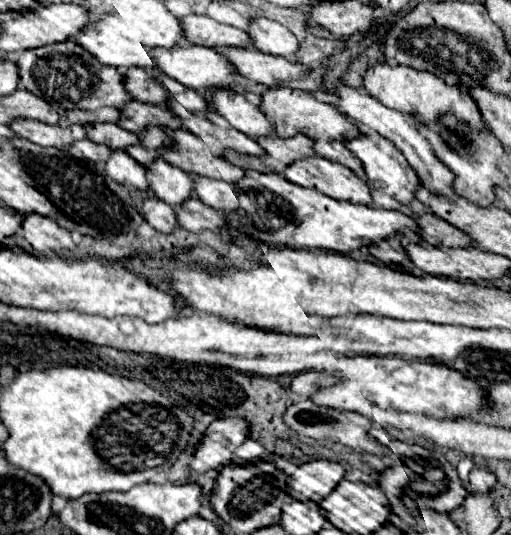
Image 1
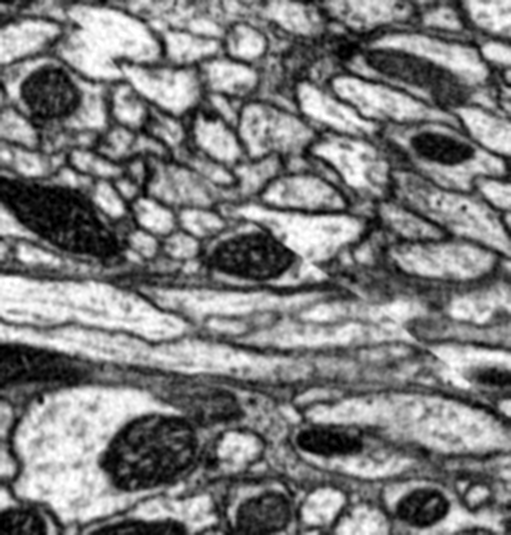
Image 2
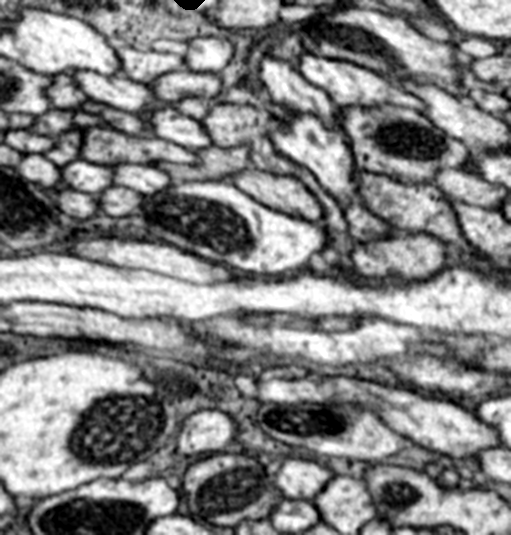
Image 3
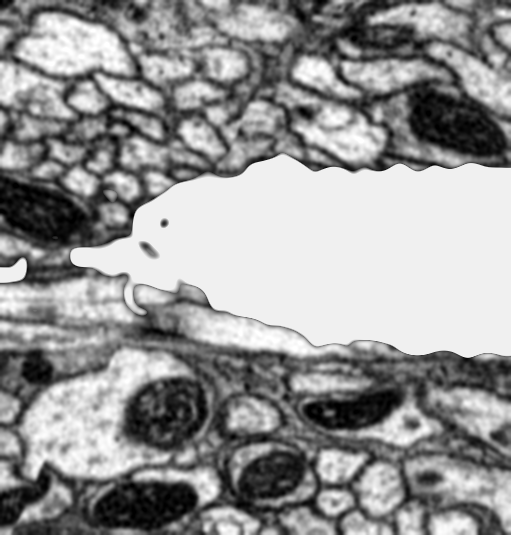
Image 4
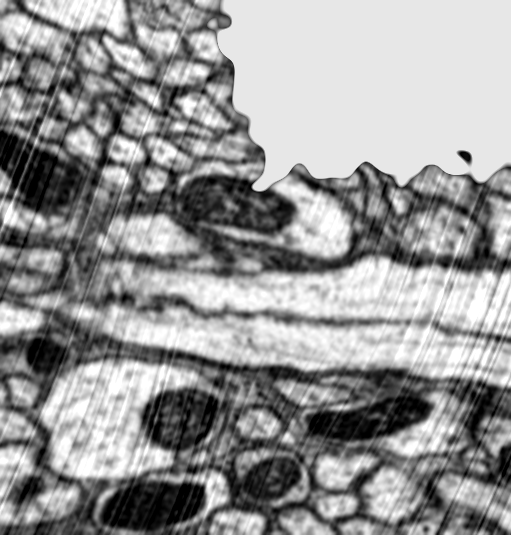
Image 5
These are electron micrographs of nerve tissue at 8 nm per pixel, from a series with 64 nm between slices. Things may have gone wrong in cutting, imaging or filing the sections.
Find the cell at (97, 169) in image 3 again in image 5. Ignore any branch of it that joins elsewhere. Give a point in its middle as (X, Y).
(117, 148)

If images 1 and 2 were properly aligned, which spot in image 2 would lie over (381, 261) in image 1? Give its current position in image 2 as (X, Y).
(370, 270)

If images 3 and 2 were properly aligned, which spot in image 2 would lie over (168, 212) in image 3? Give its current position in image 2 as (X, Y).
(212, 254)

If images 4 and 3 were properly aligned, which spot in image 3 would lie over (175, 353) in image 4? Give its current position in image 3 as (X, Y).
(149, 369)

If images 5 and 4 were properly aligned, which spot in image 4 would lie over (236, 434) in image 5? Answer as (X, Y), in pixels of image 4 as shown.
(233, 427)

